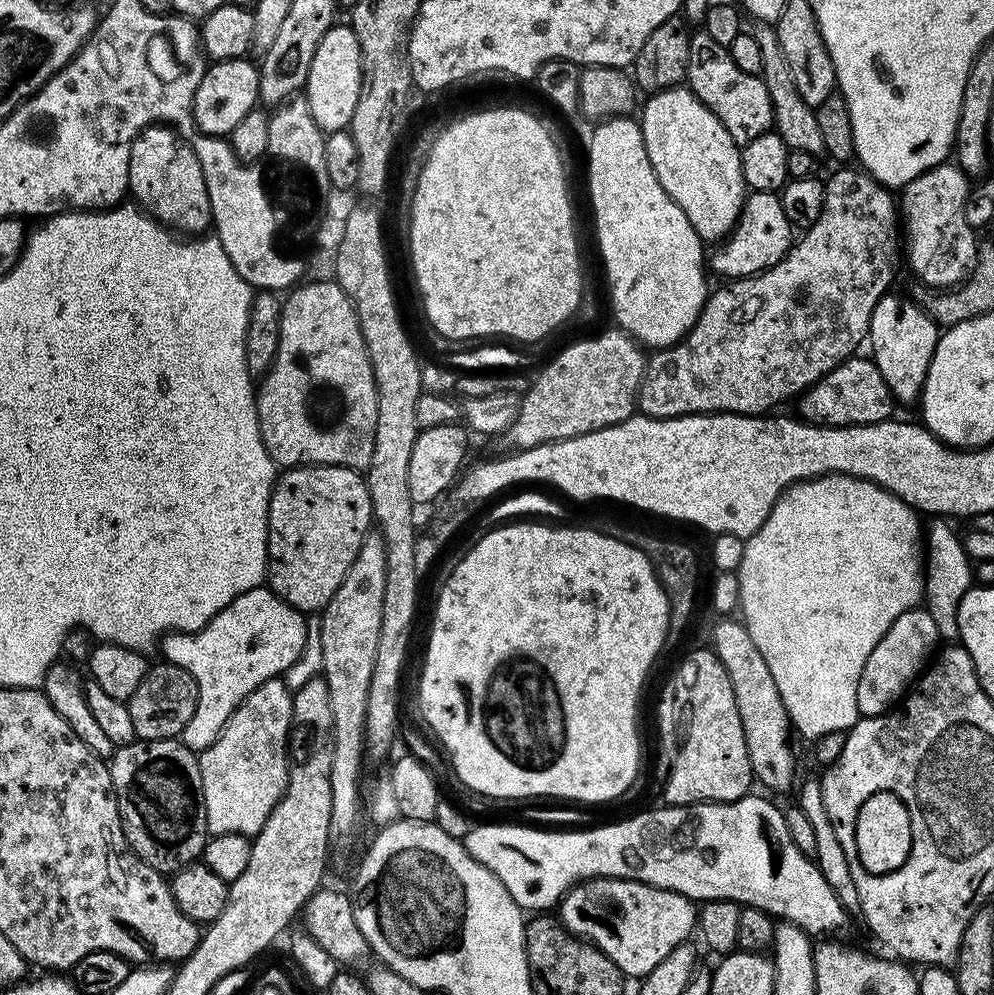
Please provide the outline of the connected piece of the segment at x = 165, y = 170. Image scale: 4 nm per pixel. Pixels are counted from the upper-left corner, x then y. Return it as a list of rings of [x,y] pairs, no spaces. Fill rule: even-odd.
[[[152,124],[133,140],[128,163],[128,192],[143,211],[169,230],[204,234],[212,228],[210,194],[206,194],[202,166],[194,150],[190,150],[188,143],[171,126]]]

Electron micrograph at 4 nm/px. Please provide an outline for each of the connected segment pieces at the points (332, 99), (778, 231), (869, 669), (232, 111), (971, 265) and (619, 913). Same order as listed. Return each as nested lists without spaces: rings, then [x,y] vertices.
[[[351,26],[340,27],[332,27],[326,34],[326,38],[318,42],[314,62],[310,62],[310,74],[306,85],[306,99],[310,106],[310,114],[325,134],[343,132],[351,125],[354,106],[358,106],[358,94],[362,86],[358,38]]]
[[[749,191],[736,219],[736,226],[719,245],[720,264],[728,280],[741,280],[744,276],[757,276],[783,260],[794,243],[794,229],[786,210],[782,210],[779,195],[774,192]]]
[[[923,607],[912,608],[899,616],[890,630],[882,634],[882,642],[874,646],[870,658],[866,658],[866,666],[862,666],[862,674],[858,678],[858,710],[861,717],[880,716],[889,711],[925,671],[940,639],[934,619]]]
[[[251,59],[217,60],[207,65],[202,82],[194,93],[192,117],[197,128],[211,136],[231,137],[234,126],[257,107],[260,98],[260,69]]]
[[[945,162],[912,179],[900,198],[902,220],[906,222],[906,254],[913,272],[934,290],[946,290],[963,283],[978,263],[978,244],[966,220],[964,206],[970,178],[952,162]]]
[[[594,876],[590,880],[582,880],[579,884],[572,885],[564,893],[558,905],[558,919],[573,936],[578,936],[582,940],[587,940],[614,966],[618,966],[625,977],[643,978],[662,962],[677,946],[685,943],[689,939],[688,935],[693,935],[698,924],[698,908],[687,896],[671,892],[665,888],[655,888],[649,884],[640,884],[637,880],[618,880],[614,876]]]

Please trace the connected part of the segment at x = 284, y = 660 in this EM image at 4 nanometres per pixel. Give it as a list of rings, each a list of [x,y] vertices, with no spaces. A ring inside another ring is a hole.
[[[261,586],[238,594],[204,628],[197,632],[165,635],[163,659],[182,666],[198,686],[198,706],[194,718],[186,722],[182,742],[191,752],[201,753],[222,734],[226,722],[248,695],[268,679],[283,677],[308,647],[310,634],[305,613],[291,608],[271,588]]]

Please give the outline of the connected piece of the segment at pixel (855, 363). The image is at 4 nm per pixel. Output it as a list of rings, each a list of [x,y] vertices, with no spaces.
[[[860,354],[853,355],[838,365],[803,393],[798,403],[801,412],[799,415],[807,423],[826,425],[829,428],[877,424],[893,419],[894,416],[894,401],[890,394],[890,386],[886,386],[886,378],[882,378],[878,366],[872,359],[864,357],[863,360]]]

